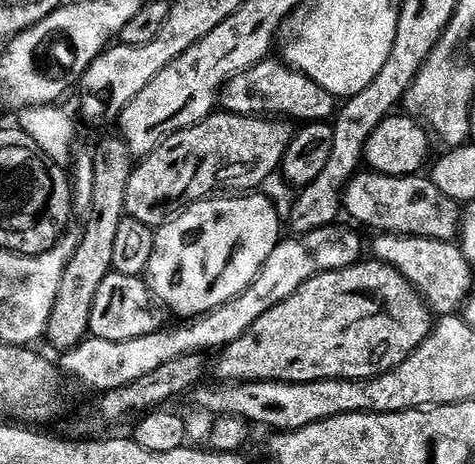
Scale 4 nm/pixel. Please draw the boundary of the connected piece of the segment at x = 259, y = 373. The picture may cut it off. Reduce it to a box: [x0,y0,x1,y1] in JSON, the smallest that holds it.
[215,261,433,383]

